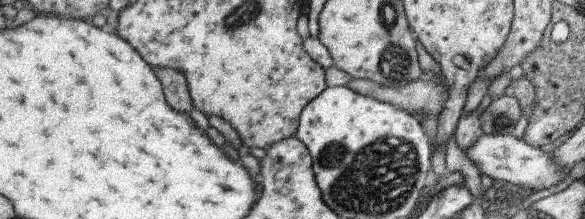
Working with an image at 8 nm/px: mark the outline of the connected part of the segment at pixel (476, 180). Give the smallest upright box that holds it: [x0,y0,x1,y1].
[444,135,482,198]

